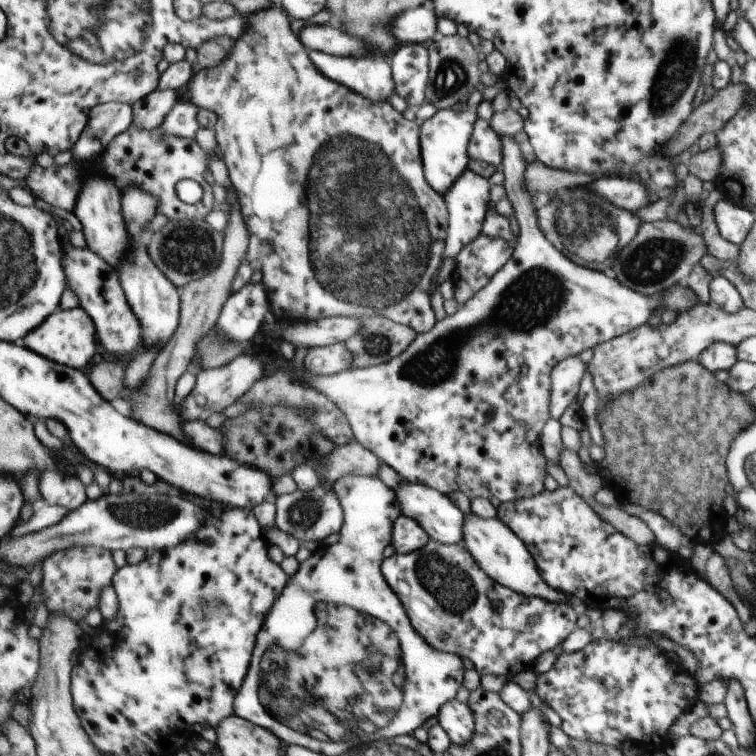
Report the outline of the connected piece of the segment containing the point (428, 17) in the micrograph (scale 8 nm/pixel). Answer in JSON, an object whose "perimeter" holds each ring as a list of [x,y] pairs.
{"perimeter":[[[431,5],[419,10],[407,10],[399,22],[395,22],[395,38],[399,42],[419,44],[433,38],[436,30],[436,14]]]}

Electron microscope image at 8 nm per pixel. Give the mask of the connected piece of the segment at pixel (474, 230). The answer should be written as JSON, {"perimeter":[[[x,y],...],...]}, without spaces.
{"perimeter":[[[471,170],[462,173],[458,181],[446,190],[445,201],[448,206],[448,221],[446,248],[443,258],[454,258],[470,240],[473,240],[480,233],[488,196],[489,182],[486,178],[473,173]]]}

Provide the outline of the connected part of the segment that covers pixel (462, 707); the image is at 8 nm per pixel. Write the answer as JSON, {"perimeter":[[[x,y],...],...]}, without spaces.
{"perimeter":[[[457,699],[446,702],[439,709],[437,720],[453,745],[462,745],[470,741],[474,731],[474,720],[466,703]]]}

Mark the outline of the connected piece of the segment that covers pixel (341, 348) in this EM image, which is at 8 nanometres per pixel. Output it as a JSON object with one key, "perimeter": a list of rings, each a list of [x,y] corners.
{"perimeter":[[[333,343],[309,349],[306,368],[317,376],[329,376],[351,368],[351,353],[343,343]]]}

